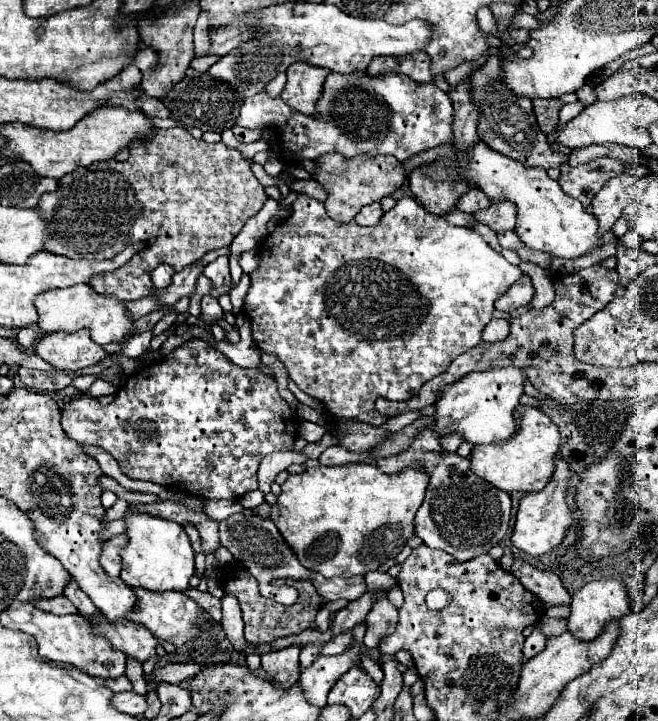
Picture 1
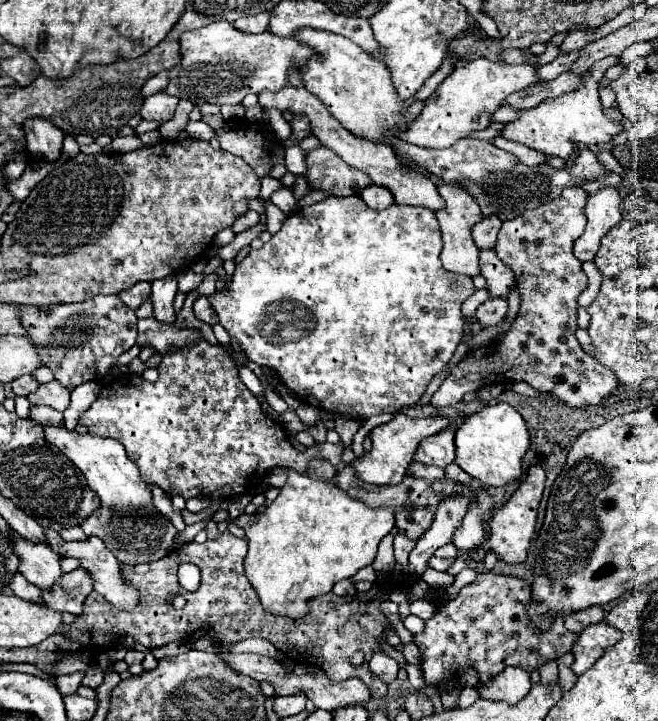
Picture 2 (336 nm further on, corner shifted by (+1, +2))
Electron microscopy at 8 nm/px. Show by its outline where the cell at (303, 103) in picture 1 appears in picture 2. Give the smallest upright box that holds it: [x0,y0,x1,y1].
[259,71,445,209]

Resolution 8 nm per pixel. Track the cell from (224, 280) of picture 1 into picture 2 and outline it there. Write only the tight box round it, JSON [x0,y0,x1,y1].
[193,295,217,325]

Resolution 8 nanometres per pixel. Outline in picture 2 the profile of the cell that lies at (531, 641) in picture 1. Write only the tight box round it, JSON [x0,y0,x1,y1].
[479,667,531,703]

